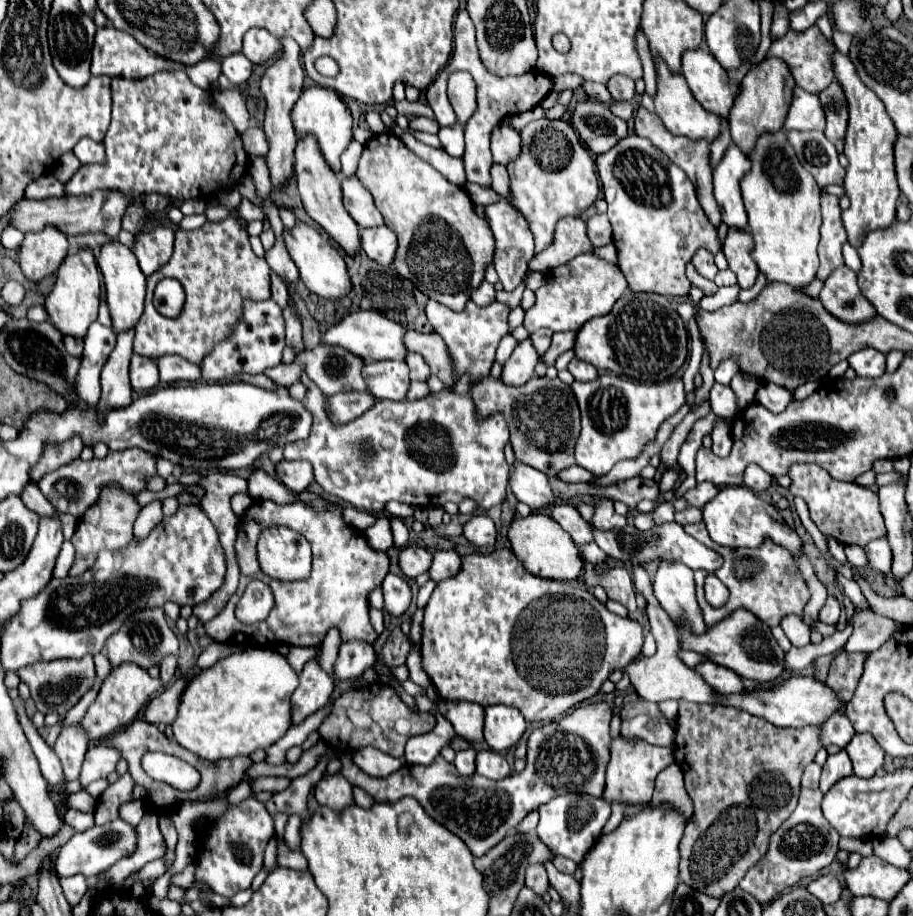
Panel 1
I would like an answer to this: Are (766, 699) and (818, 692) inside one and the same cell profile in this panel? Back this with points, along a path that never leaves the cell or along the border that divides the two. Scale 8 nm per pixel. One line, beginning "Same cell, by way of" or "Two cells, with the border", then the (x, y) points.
Same cell, by way of (793, 700)

